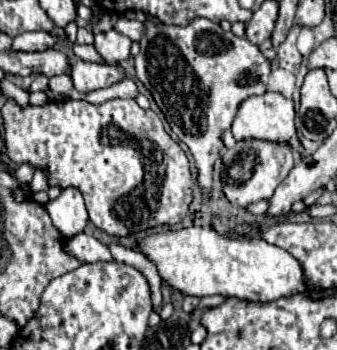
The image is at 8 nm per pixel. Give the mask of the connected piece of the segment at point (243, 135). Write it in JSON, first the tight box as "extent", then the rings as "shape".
{"extent":[231,93,305,157],"shape":[[[263,93],[255,95],[251,99],[245,99],[237,111],[237,117],[231,127],[233,135],[237,141],[241,139],[265,139],[273,143],[285,143],[289,145],[299,157],[305,157],[305,149],[297,137],[295,131],[295,111],[293,111],[293,101],[285,99],[281,93]]]}

